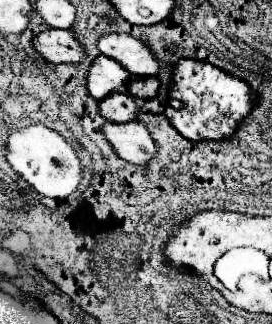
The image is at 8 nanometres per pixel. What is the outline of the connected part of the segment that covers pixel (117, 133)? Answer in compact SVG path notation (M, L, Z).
M105 121L101 125L101 133L105 141L115 149L115 153L135 165L145 165L153 153L157 153L153 139L149 137L149 131L143 125L137 125L135 121L129 123L109 123Z

